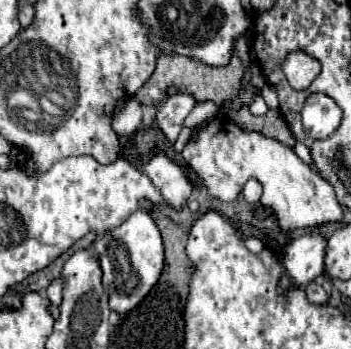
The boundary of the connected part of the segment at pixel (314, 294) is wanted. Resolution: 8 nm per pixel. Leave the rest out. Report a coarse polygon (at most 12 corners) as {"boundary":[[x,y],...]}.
{"boundary":[[315,281],[307,285],[305,295],[313,305],[327,305],[325,289]]}

